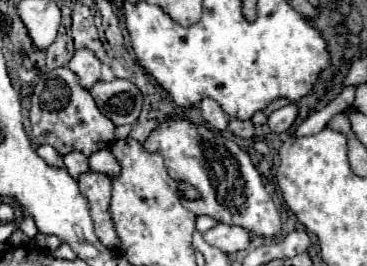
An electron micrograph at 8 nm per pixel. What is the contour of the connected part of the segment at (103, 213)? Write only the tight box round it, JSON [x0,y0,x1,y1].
[79,174,121,250]

